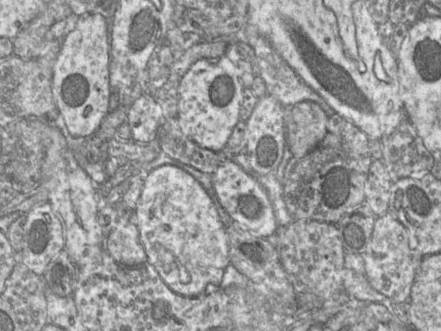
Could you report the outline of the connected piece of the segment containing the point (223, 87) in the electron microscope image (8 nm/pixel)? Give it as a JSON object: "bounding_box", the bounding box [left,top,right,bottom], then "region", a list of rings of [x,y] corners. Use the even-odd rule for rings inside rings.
{"bounding_box":[177,56,243,152],"region":[[[228,56],[199,59],[181,77],[177,120],[185,136],[202,148],[220,152],[227,147],[235,125],[240,120],[243,86],[236,62]]]}

